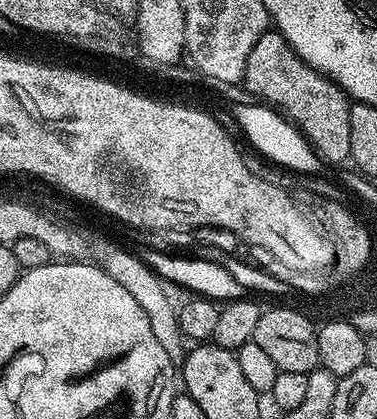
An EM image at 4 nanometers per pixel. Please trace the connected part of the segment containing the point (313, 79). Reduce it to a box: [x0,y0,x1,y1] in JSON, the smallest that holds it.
[242,28,352,163]

